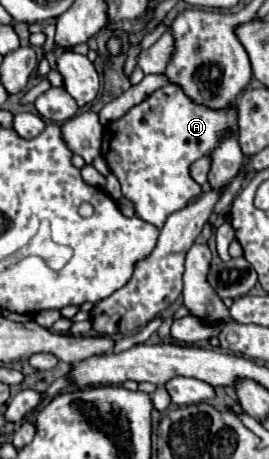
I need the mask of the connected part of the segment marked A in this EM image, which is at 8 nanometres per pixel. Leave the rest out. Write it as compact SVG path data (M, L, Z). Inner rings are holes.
M171 83L103 127L101 157L119 179L123 197L135 205L137 217L161 229L171 213L201 195L201 185L193 181L189 167L195 159L209 155L227 131L237 137L235 103L227 109L209 109L191 101L179 85Z

